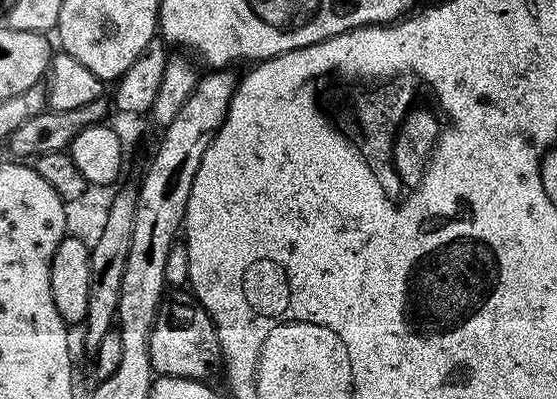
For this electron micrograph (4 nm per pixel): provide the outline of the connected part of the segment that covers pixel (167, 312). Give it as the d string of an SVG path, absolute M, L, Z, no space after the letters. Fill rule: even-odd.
M174 292L158 306L158 315L150 333L150 359L155 375L172 378L210 380L223 365L218 333L208 312L197 302L193 293Z

